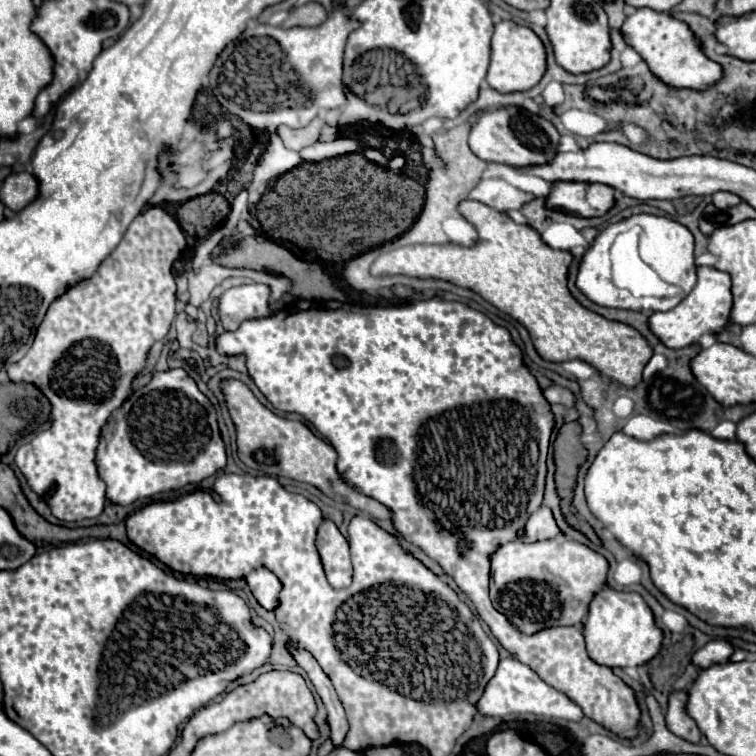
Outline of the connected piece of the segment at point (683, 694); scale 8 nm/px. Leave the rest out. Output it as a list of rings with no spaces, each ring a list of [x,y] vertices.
[[[687,689],[673,691],[669,695],[669,709],[665,715],[667,727],[671,733],[679,735],[681,739],[685,739],[689,743],[699,743],[701,731],[699,731],[697,723],[693,721],[693,717],[687,713],[687,699],[689,699]]]

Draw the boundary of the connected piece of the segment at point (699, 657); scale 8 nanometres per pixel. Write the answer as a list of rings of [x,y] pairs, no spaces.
[[[713,639],[709,641],[705,647],[701,647],[695,655],[693,655],[693,665],[699,669],[707,669],[715,663],[723,663],[729,659],[729,655],[733,653],[733,647],[723,641],[723,639]]]

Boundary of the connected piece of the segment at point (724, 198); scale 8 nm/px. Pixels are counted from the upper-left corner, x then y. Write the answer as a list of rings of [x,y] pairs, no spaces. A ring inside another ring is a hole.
[[[719,191],[713,195],[713,205],[717,205],[719,209],[729,209],[733,205],[739,205],[743,199],[737,197],[735,193],[729,193],[729,191]]]

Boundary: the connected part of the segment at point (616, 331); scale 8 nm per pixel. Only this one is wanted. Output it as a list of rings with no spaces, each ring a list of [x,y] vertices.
[[[463,201],[459,211],[479,233],[475,247],[407,245],[379,255],[371,265],[371,273],[375,277],[405,275],[417,279],[443,279],[471,289],[499,311],[517,319],[529,331],[537,353],[545,361],[565,363],[581,359],[593,365],[601,375],[619,381],[625,387],[641,383],[643,369],[653,357],[653,349],[631,325],[605,319],[585,309],[571,295],[567,277],[573,255],[569,251],[551,249],[529,225],[519,225],[511,217],[477,201]]]

